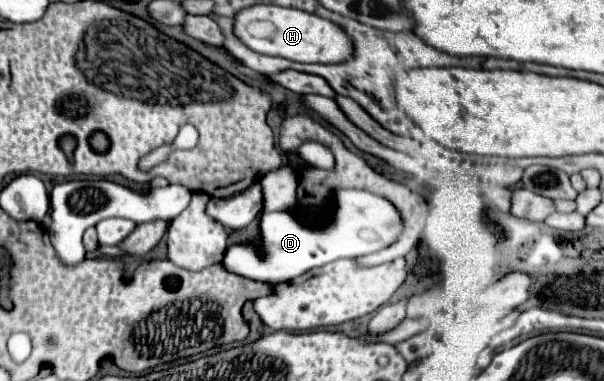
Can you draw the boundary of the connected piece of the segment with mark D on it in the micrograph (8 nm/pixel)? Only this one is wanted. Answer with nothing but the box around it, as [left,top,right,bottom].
[227,190,403,284]

